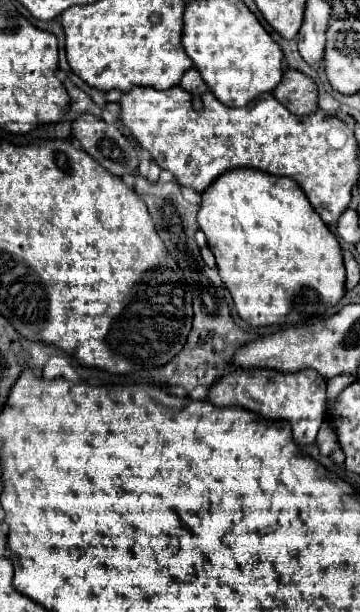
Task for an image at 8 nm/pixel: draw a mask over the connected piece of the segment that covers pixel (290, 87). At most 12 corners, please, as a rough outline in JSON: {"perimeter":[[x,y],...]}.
{"perimeter":[[287,69],[273,95],[295,115],[319,109],[317,85]]}

